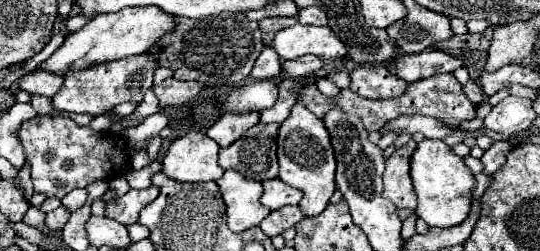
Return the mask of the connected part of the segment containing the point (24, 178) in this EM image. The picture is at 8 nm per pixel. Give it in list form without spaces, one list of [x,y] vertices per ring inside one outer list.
[[[27,160],[22,169],[18,172],[17,178],[17,188],[24,192],[25,198],[29,201],[34,194],[34,190],[30,176],[30,165]]]

